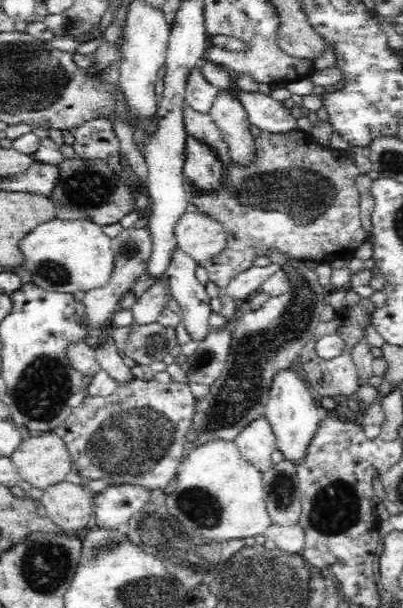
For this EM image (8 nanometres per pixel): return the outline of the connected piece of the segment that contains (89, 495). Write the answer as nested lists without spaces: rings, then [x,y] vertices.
[[[60,482],[44,490],[39,502],[63,532],[83,533],[92,524],[95,494],[87,486]]]

